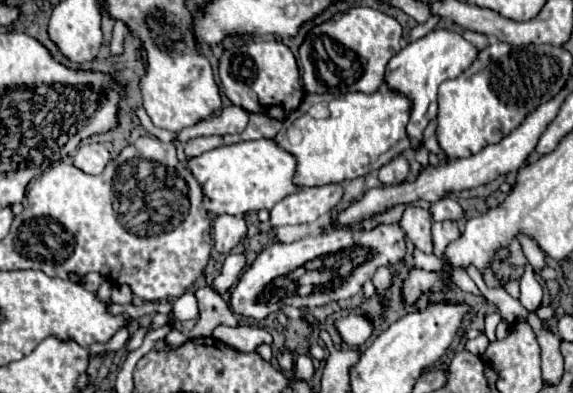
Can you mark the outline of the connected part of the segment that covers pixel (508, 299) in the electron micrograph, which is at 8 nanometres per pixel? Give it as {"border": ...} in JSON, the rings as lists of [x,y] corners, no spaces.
{"border":[[[468,268],[468,274],[476,282],[476,286],[480,288],[483,296],[498,306],[498,312],[502,314],[504,320],[508,320],[510,324],[518,324],[518,322],[526,320],[526,316],[528,316],[526,308],[518,300],[514,300],[504,288],[488,288],[476,268]]]}

